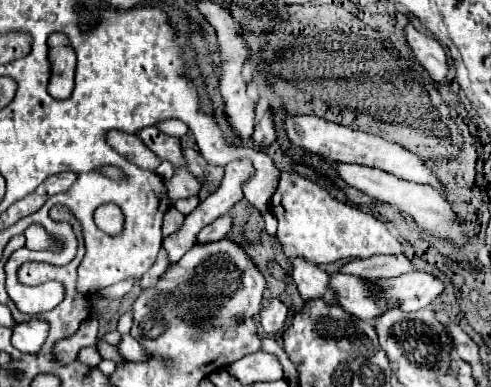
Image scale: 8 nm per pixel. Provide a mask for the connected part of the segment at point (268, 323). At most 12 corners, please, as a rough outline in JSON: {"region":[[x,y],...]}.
{"region":[[278,298],[262,302],[258,312],[268,336],[284,328],[288,308]]}

